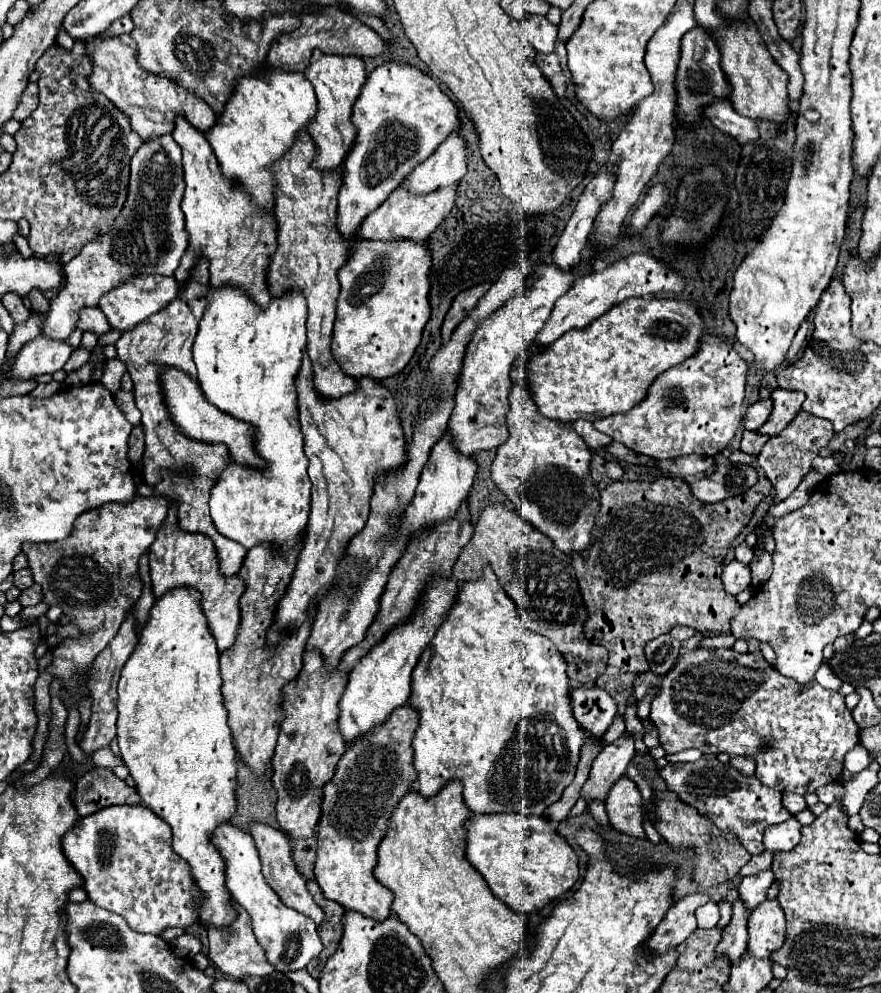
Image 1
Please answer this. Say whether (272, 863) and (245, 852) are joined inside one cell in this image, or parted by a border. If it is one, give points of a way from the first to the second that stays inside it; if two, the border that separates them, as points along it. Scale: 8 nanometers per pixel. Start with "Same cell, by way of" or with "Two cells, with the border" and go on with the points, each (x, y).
Two cells, with the border (248, 830), (254, 838), (262, 864), (262, 873), (267, 884), (273, 888), (287, 906), (312, 918), (317, 925)

